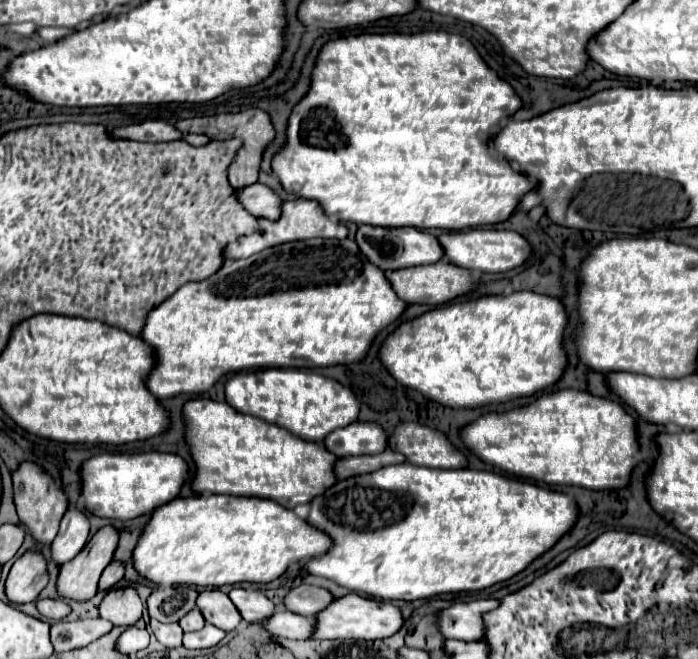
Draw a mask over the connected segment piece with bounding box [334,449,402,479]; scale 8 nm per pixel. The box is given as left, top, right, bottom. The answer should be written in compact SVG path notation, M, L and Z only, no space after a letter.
M386 449L378 455L360 455L360 457L338 459L334 473L336 473L336 479L346 479L348 475L352 477L352 475L368 473L368 471L378 471L392 463L402 463L402 459L396 457L396 453L390 453L390 449Z

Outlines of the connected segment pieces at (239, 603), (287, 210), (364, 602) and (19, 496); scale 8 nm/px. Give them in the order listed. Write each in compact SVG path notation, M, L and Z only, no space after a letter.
M232 589L228 593L228 597L240 611L242 619L246 619L248 623L264 621L266 617L270 617L274 613L274 603L270 599L266 599L266 595L262 591Z
M292 199L292 201L282 201L282 215L276 221L268 221L264 217L256 217L256 231L250 235L244 235L238 239L238 259L242 257L250 257L254 253L260 253L264 249L270 249L274 245L282 245L282 243L290 243L290 241L304 241L304 239L312 239L312 237L346 237L348 235L348 227L344 223L338 221L330 221L330 217L322 211L322 207L316 201L310 199Z
M348 593L344 597L334 599L314 617L316 623L312 639L382 639L394 635L402 627L400 609L396 609L392 603L378 603L372 599L364 599L356 593Z
M22 463L14 473L14 505L20 517L22 527L34 537L34 541L48 545L58 533L58 525L62 515L66 513L66 495L64 491L50 479L38 465L34 463Z

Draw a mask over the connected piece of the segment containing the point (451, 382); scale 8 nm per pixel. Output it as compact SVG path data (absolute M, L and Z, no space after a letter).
M516 291L512 295L484 295L458 301L454 305L444 305L404 321L382 341L378 359L400 385L422 393L430 401L456 409L484 407L490 403L504 403L506 399L528 397L554 385L566 367L566 355L562 351L564 327L566 311L554 297L532 291Z

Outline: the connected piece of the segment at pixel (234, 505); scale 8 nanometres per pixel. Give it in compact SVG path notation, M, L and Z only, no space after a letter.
M198 495L198 497L176 497L160 507L156 507L150 515L150 521L144 525L136 547L132 549L132 561L134 561L134 569L138 571L138 575L142 575L144 579L158 583L158 585L198 585L202 589L216 589L220 585L232 585L232 583L240 583L240 581L250 581L250 583L268 583L276 577L280 577L290 561L300 561L300 559L310 559L316 555L326 553L326 549L330 549L332 541L318 529L314 529L312 525L308 525L304 519L298 519L294 515L294 511L284 509L282 505L270 501L270 499L260 499L260 497L232 497L232 495Z

